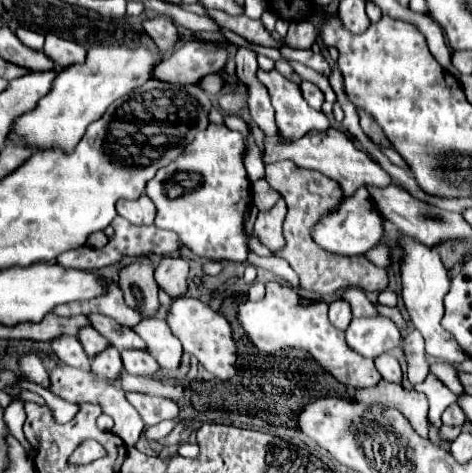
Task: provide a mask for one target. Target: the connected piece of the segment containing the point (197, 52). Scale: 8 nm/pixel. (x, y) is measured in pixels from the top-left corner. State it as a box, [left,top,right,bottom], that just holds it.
[151,39,225,85]

